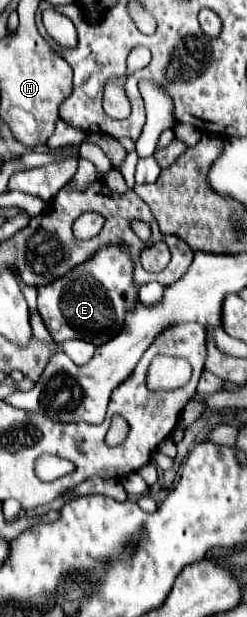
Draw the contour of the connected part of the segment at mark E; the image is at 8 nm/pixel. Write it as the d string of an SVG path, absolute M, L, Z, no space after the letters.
M105 247L99 249L85 265L69 271L65 277L37 289L37 311L57 343L67 339L93 341L103 345L115 337L125 321L125 313L137 299L137 285L133 281L133 261L127 249Z

